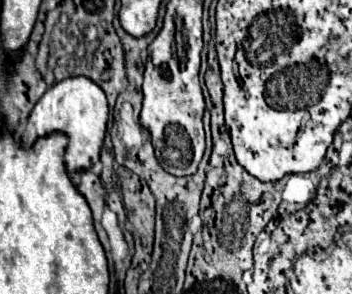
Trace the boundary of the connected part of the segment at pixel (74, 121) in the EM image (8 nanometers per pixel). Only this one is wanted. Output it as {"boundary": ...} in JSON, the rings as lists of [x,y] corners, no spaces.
{"boundary":[[[68,77],[52,85],[40,101],[34,105],[32,113],[28,115],[28,123],[24,131],[20,133],[22,145],[28,147],[36,137],[42,137],[50,131],[62,131],[68,137],[68,147],[66,147],[66,167],[68,171],[76,169],[90,169],[92,161],[98,159],[104,135],[106,135],[106,125],[108,125],[110,109],[104,91],[90,81],[88,77]]]}

